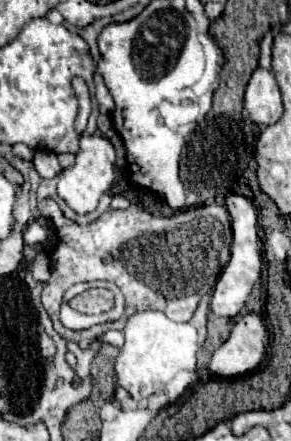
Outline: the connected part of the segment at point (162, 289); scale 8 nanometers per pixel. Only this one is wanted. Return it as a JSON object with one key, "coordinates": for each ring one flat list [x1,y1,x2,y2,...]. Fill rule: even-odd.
{"coordinates":[[42,200,38,204,44,218,52,220,56,234,60,238,58,248,52,254,52,276,44,286,42,304,48,310,54,330,72,342,86,348,94,338,102,336,106,330,122,330,128,316,138,312,138,308,154,308,164,312,168,318,184,322,196,310,200,298,208,294,230,258,232,228,230,216,220,204,206,204,188,210,180,210,170,218,152,216,148,210,130,204,126,210,108,210,98,220,90,224,76,224,68,220,54,200],[92,280,112,280,120,286,126,298,124,316,116,322,106,322,92,326,88,330,68,330,62,326,58,314,62,304,62,294,78,284],[178,282,178,296,176,296]]}

